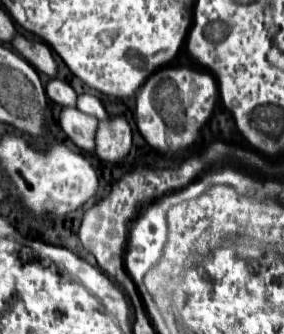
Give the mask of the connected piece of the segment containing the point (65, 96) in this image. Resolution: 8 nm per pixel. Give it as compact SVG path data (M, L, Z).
M51 79L47 83L47 95L51 101L55 101L61 107L75 107L77 103L77 93L73 91L73 87L59 79Z

